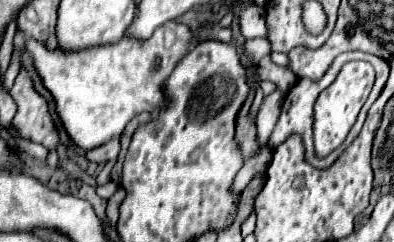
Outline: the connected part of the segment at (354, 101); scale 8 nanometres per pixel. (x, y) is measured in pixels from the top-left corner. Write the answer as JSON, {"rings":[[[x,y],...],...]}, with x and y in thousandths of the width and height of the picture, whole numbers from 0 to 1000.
{"rings":[[[883,256],[858,306],[858,322],[807,397],[797,434],[797,603],[807,645],[838,636],[873,587],[883,537],[904,504],[914,446],[934,413],[944,355],[949,355],[944,273],[934,256]]]}

